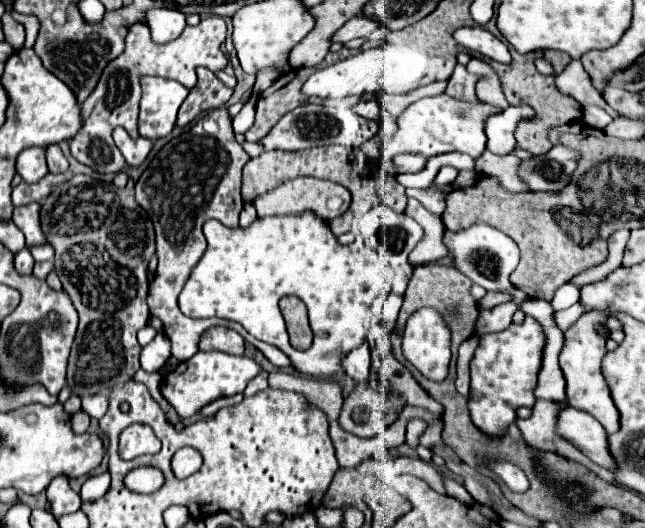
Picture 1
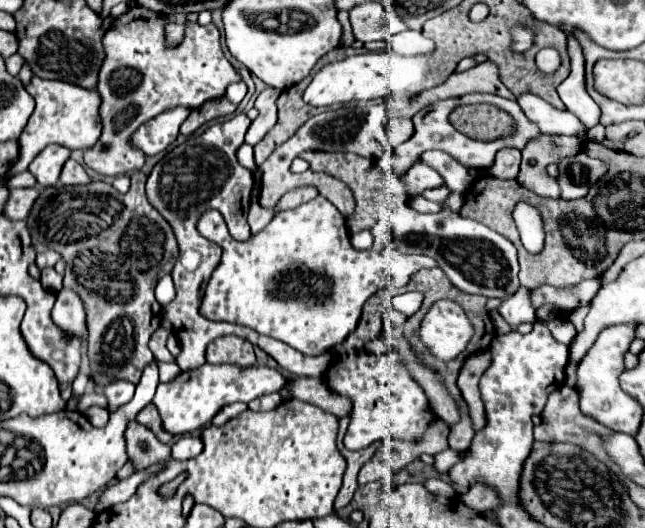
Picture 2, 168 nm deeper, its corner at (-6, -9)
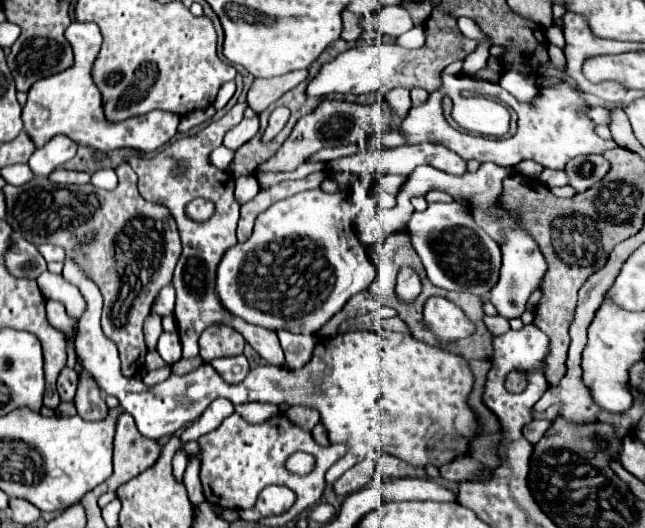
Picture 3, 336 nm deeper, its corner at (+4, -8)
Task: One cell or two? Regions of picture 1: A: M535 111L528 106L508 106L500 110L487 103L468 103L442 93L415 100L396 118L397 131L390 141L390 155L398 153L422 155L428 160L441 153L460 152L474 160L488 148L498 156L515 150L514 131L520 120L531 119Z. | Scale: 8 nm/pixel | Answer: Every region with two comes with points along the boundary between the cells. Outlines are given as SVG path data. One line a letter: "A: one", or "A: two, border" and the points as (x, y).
A: two, border (500, 110), (490, 114), (484, 120), (483, 133), (487, 147)

